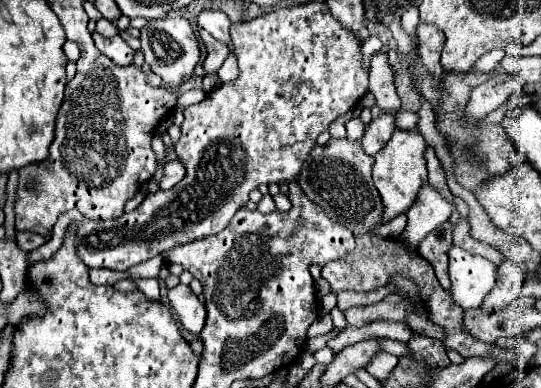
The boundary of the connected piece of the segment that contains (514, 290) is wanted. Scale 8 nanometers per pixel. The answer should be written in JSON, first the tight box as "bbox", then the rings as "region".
{"bbox":[480,259,524,313],"region":[[[504,259],[504,263],[498,267],[498,273],[500,273],[500,281],[496,281],[496,289],[492,289],[488,297],[484,297],[484,305],[480,307],[484,313],[504,309],[520,295],[520,287],[524,283],[520,267],[514,265],[510,259]]]}

